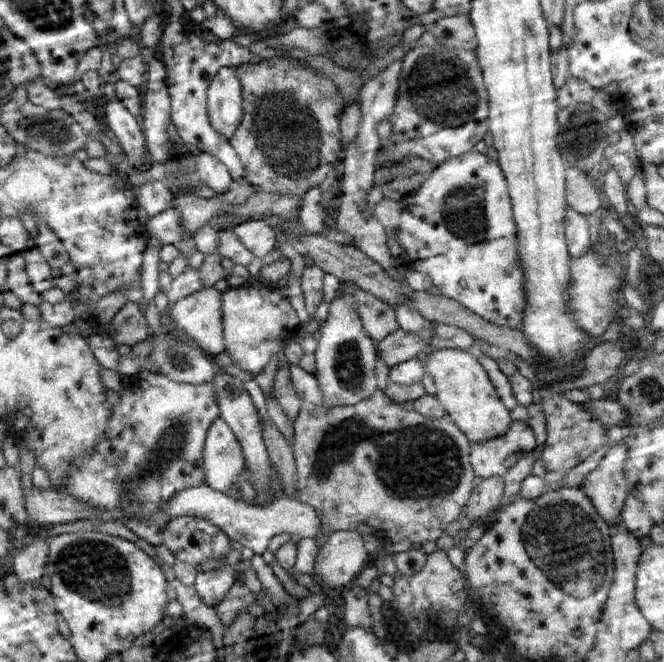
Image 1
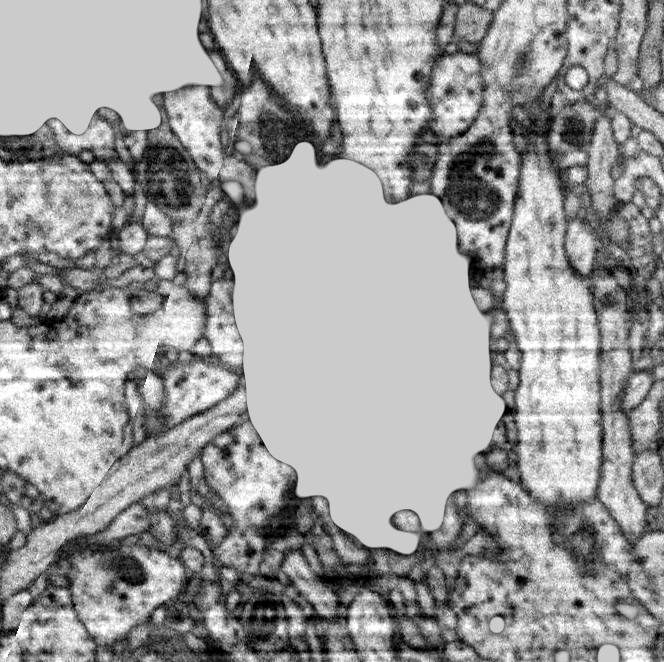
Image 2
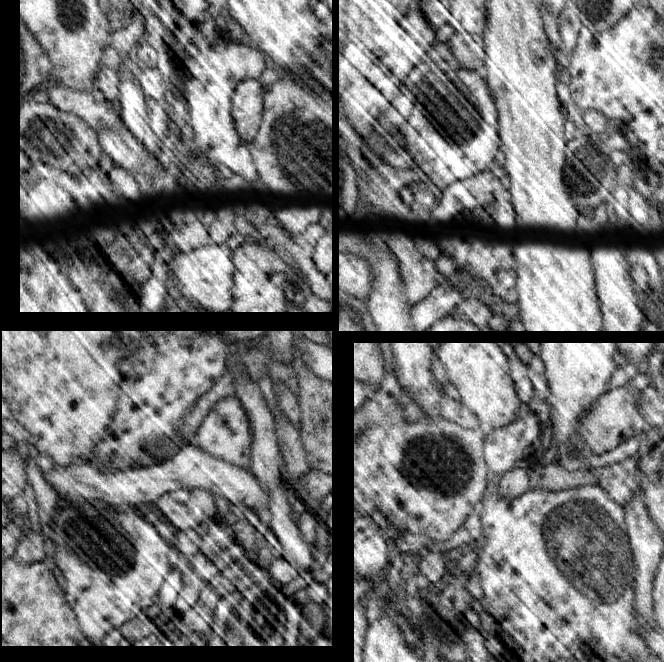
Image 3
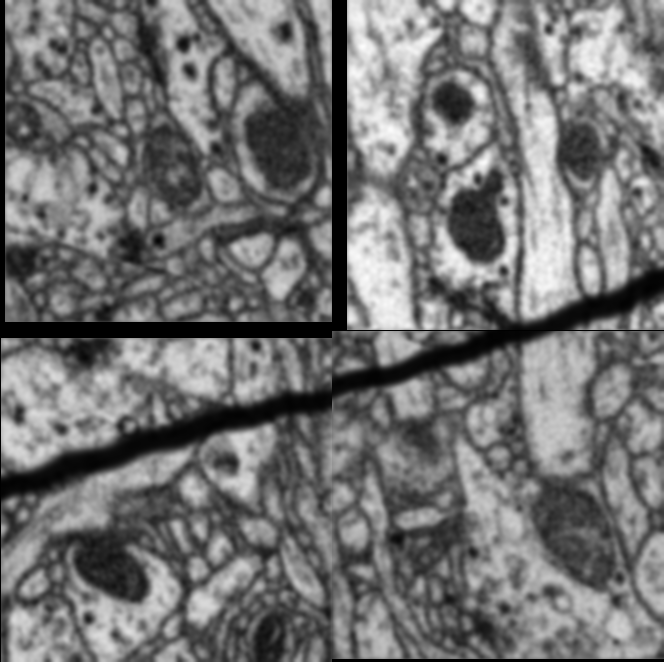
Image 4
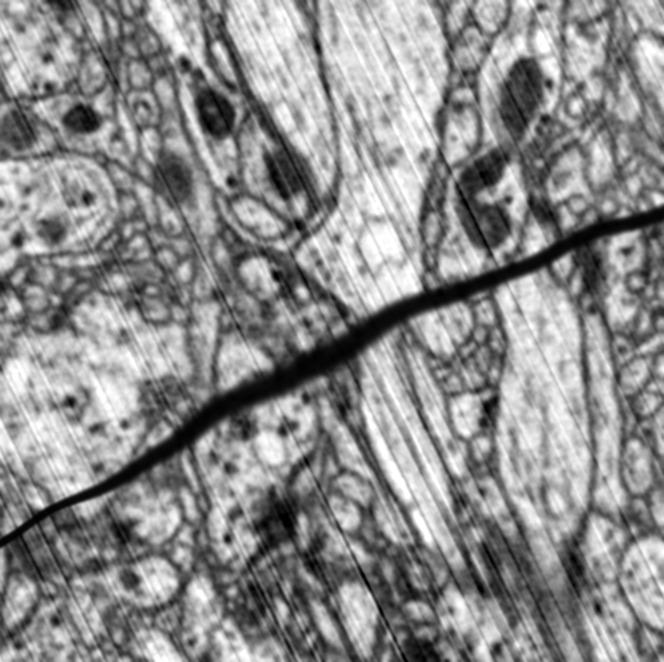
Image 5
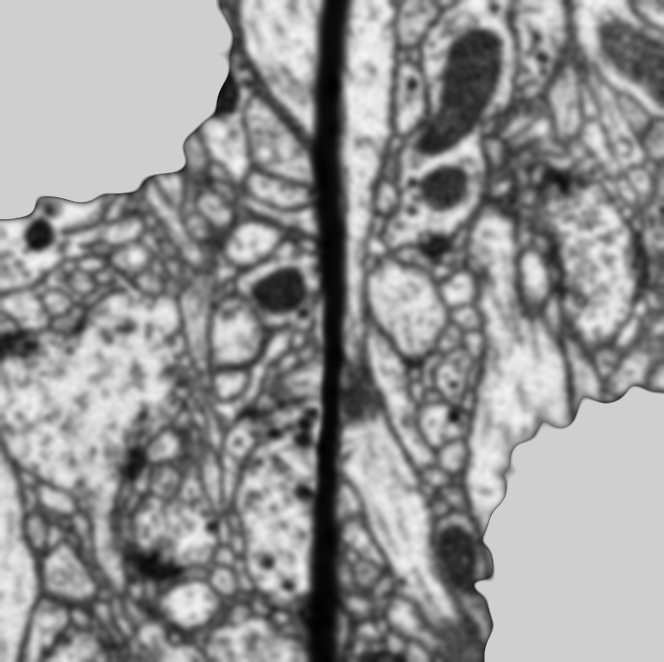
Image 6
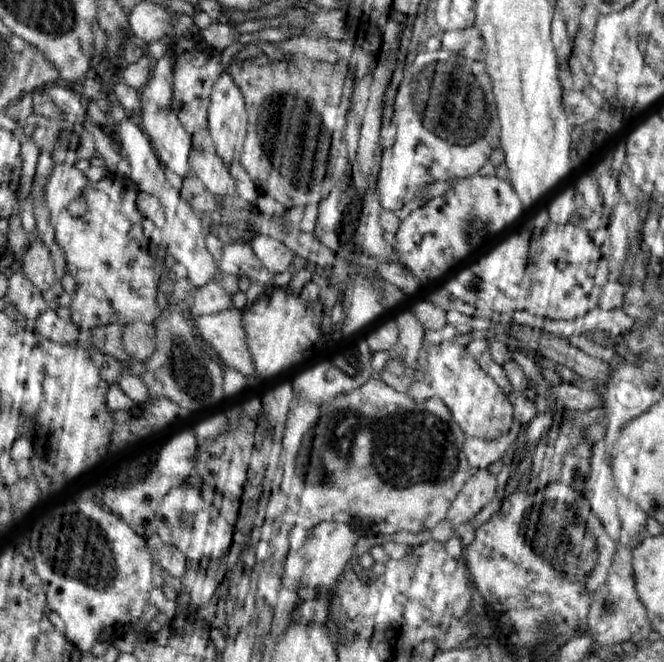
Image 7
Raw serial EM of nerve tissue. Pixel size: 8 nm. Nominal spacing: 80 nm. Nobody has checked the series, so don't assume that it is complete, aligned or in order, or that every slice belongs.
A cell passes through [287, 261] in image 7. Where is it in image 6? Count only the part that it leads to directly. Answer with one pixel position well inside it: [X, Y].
[248, 245]

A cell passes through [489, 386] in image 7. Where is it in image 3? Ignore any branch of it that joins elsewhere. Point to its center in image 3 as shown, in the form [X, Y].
[479, 370]

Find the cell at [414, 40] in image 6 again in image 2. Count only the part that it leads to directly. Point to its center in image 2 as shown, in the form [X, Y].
[473, 23]

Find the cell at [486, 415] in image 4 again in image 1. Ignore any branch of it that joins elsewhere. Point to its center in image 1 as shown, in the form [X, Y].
[494, 459]

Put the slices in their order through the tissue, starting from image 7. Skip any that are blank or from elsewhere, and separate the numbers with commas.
7, 1, 3, 4, 2, 5, 6

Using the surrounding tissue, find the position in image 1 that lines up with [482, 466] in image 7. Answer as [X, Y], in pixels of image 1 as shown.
[490, 478]

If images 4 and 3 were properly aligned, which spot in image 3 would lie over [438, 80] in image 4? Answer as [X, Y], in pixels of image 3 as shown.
[438, 89]

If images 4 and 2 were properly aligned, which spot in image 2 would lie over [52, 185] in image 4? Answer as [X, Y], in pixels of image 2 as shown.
[50, 197]

